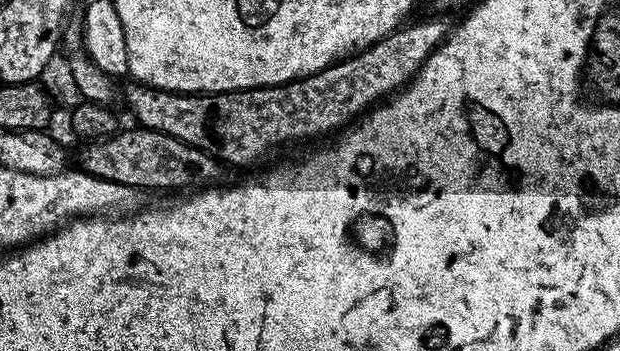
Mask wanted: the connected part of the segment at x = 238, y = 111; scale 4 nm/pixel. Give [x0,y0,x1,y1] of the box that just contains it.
[125,18,447,166]

